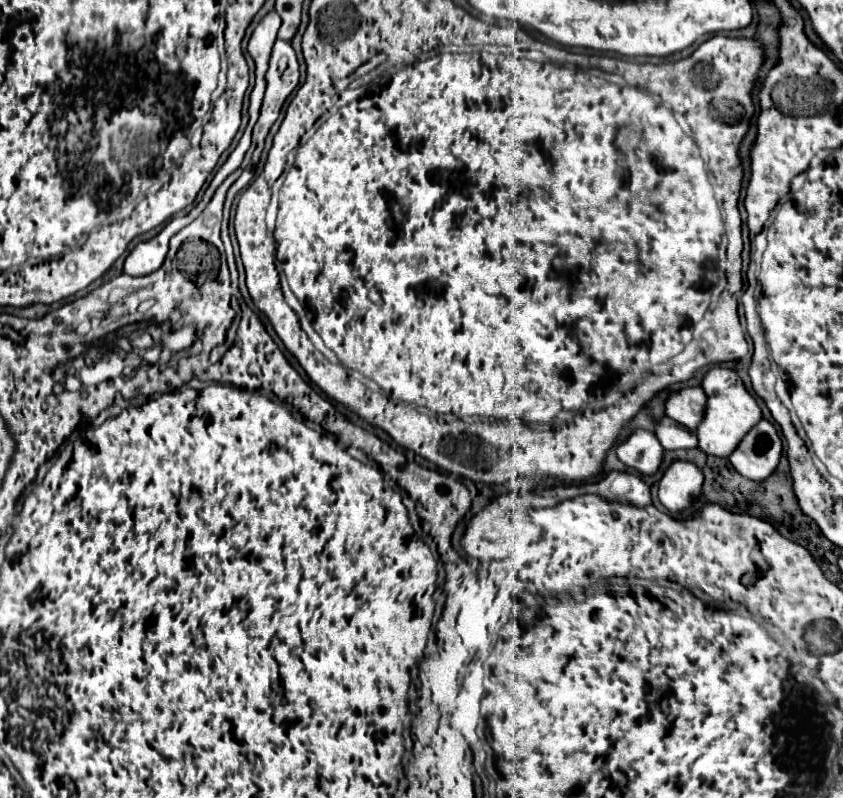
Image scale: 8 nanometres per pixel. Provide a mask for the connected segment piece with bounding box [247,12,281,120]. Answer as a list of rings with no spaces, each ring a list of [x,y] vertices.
[[[269,12],[253,30],[253,36],[249,40],[249,54],[255,60],[255,88],[251,92],[249,98],[249,114],[251,120],[255,120],[259,116],[261,104],[263,104],[263,96],[265,96],[265,74],[269,68],[269,58],[273,52],[273,44],[277,40],[277,32],[281,28],[281,16],[277,12]]]

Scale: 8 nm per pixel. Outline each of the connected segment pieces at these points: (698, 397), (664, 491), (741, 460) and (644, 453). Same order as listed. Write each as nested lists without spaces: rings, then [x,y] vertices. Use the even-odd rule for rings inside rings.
[[[683,388],[671,394],[671,398],[665,404],[667,408],[665,412],[669,418],[677,420],[685,428],[697,430],[705,416],[705,404],[707,404],[707,396],[701,388]]]
[[[673,462],[659,482],[659,500],[671,514],[689,510],[691,500],[701,494],[703,474],[691,462]]]
[[[761,420],[745,436],[745,440],[741,440],[737,452],[729,456],[729,462],[741,476],[753,482],[763,482],[777,470],[781,452],[783,444],[775,426],[767,420]]]
[[[635,430],[623,444],[617,446],[617,456],[623,464],[651,476],[659,470],[663,462],[663,448],[653,432]]]

